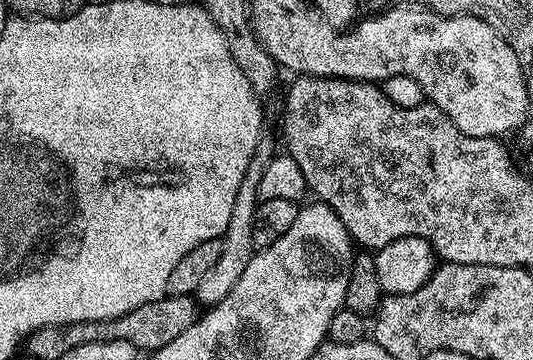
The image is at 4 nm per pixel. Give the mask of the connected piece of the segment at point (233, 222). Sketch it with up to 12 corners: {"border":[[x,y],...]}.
{"border":[[259,140],[236,191],[228,227],[220,238],[220,260],[205,273],[196,301],[220,303],[256,250],[252,219],[258,184],[275,155]]}

